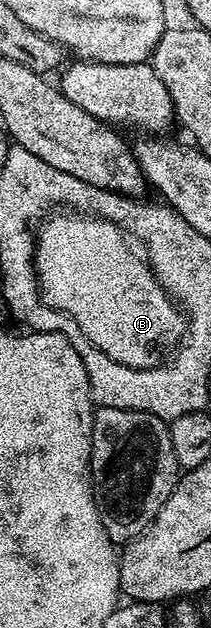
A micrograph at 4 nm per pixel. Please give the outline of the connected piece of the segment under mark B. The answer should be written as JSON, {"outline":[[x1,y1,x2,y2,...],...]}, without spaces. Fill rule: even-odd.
{"outline":[[82,211,55,213,36,233,38,296,50,309,65,313,108,359,133,369,153,369,163,360,162,349,177,346,184,332,183,310,162,290,149,264,126,246,118,225]]}

